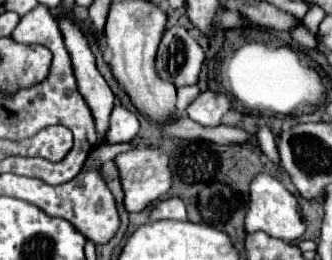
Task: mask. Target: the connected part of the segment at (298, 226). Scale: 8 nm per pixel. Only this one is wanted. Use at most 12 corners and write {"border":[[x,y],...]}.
{"border":[[271,174],[249,184],[247,232],[295,242],[297,198]]}

